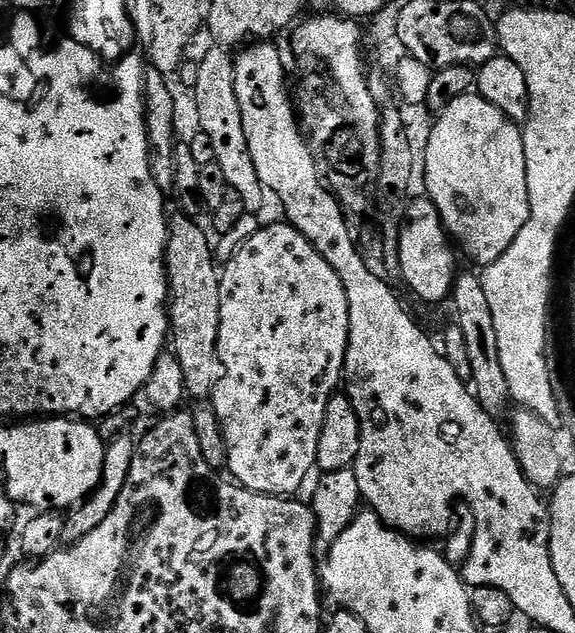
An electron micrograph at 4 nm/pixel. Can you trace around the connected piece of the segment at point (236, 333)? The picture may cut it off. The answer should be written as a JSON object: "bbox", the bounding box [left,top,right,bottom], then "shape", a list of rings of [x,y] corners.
{"bbox":[211,220,349,496],"shape":[[[278,220],[274,226],[262,225],[242,247],[239,248],[229,262],[224,263],[219,274],[221,287],[219,288],[219,340],[217,341],[217,361],[220,377],[213,387],[211,408],[217,413],[221,425],[221,434],[225,437],[227,454],[225,460],[228,473],[236,485],[252,490],[262,496],[293,496],[297,489],[305,482],[309,473],[314,473],[317,464],[317,449],[319,448],[319,432],[323,432],[323,416],[327,416],[327,404],[333,395],[338,393],[345,373],[345,353],[349,343],[349,305],[347,292],[339,280],[339,276],[315,252],[315,248],[303,235],[284,220]]]}

